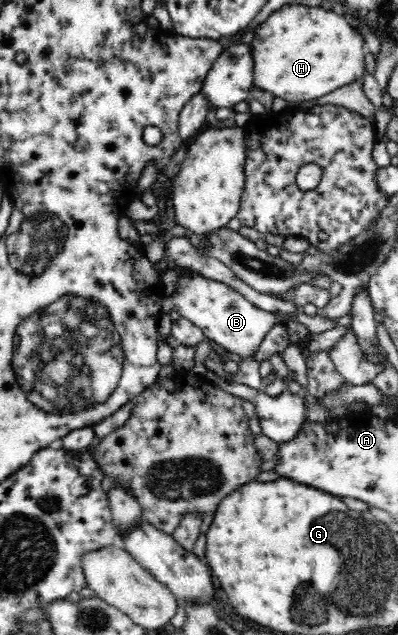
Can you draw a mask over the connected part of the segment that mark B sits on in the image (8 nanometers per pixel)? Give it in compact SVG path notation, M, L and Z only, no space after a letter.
M178 266L174 268L178 275L178 286L174 294L173 303L180 316L193 322L203 331L204 337L213 347L223 354L238 356L246 362L256 356L266 335L270 332L274 324L287 325L290 322L299 322L310 329L310 333L322 333L332 330L334 320L320 319L318 315L308 316L303 309L298 309L295 313L284 313L284 311L266 311L254 306L248 299L239 292L232 290L224 283L210 281L205 277L180 277Z

